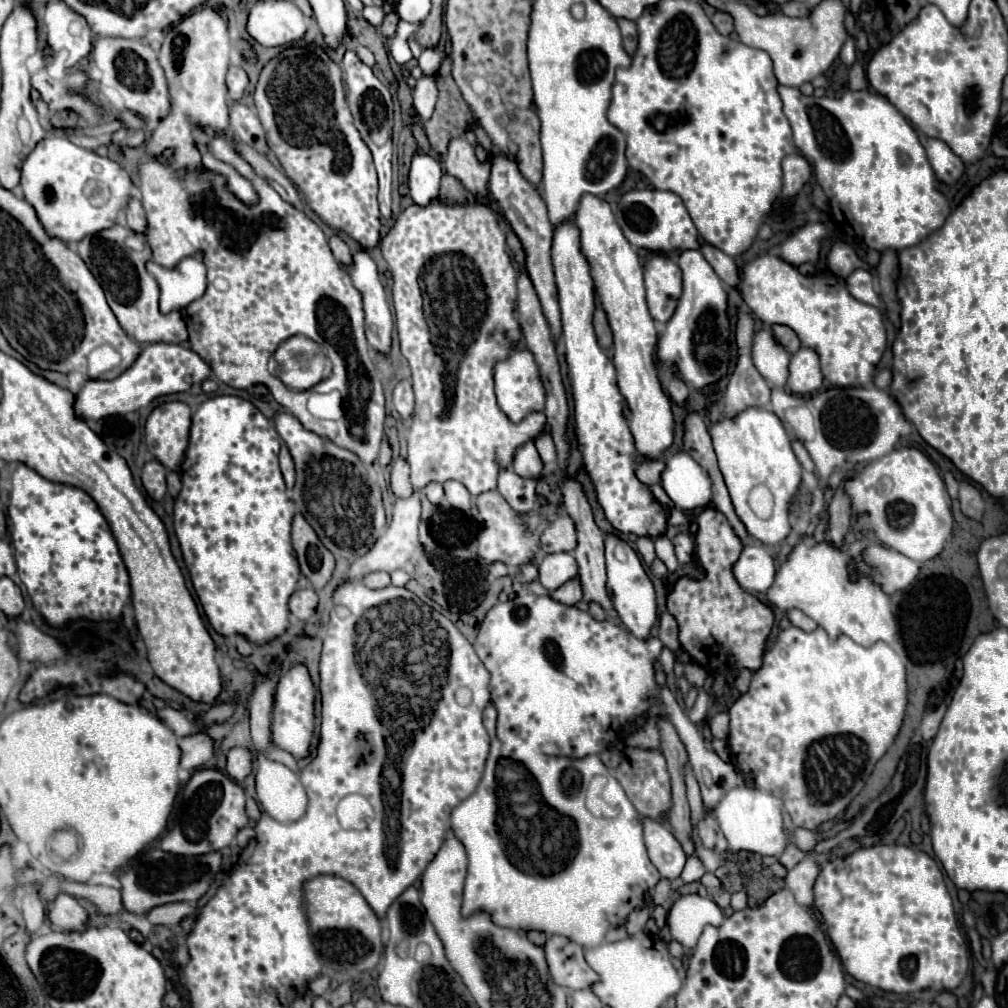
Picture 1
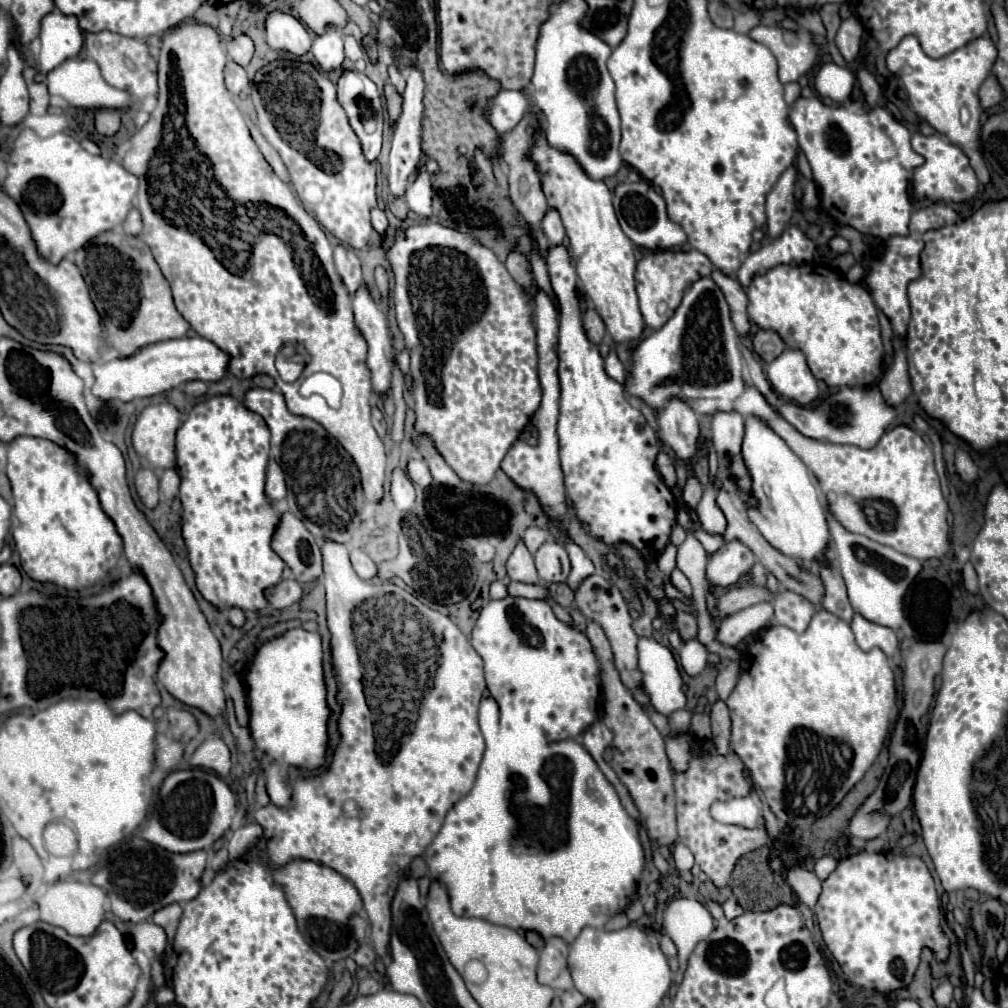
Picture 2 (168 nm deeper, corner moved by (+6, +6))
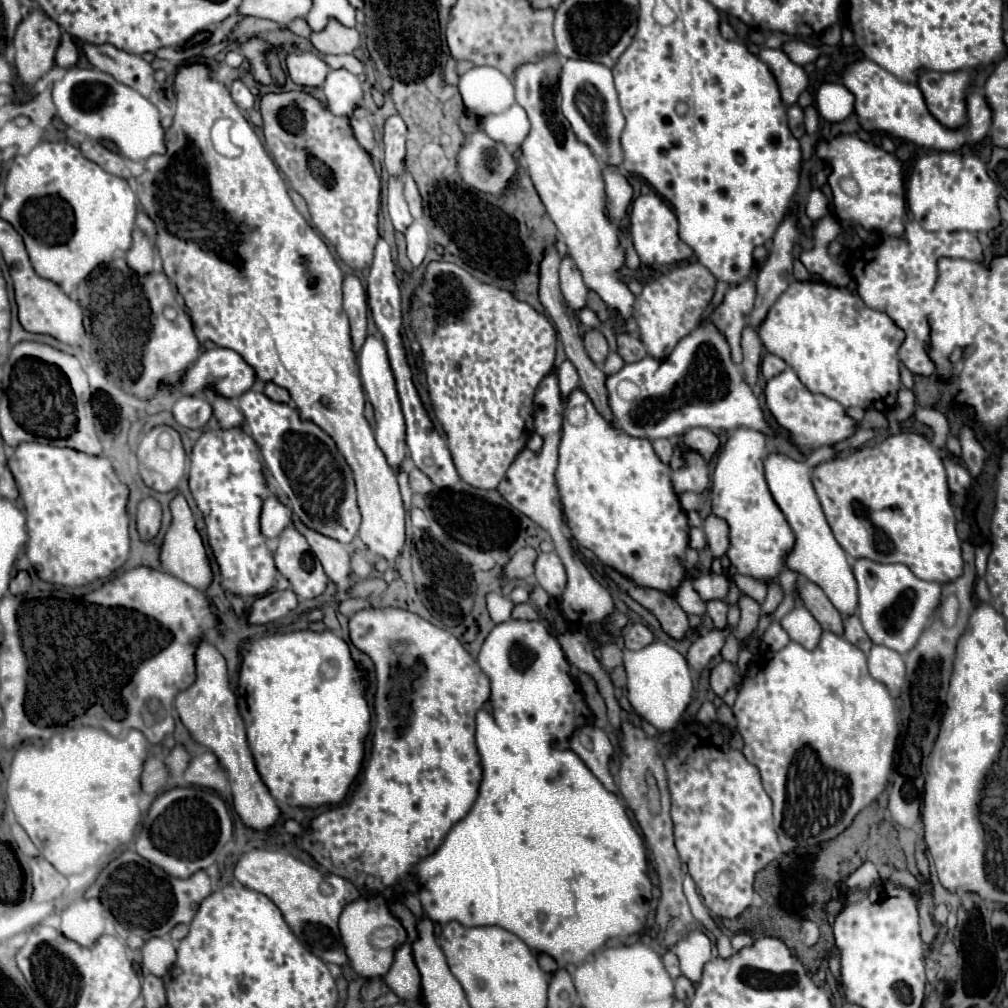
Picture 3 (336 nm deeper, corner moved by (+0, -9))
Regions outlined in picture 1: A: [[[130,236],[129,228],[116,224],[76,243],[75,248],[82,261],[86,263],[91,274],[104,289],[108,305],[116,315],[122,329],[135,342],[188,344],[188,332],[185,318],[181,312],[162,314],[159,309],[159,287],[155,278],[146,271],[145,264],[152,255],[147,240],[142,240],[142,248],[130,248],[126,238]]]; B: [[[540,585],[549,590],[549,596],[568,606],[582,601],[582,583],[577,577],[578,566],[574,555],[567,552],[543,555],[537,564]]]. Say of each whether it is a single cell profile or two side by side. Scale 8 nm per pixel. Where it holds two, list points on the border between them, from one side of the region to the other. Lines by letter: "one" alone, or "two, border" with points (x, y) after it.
A: one
B: two, border (576, 577), (572, 577), (549, 593)

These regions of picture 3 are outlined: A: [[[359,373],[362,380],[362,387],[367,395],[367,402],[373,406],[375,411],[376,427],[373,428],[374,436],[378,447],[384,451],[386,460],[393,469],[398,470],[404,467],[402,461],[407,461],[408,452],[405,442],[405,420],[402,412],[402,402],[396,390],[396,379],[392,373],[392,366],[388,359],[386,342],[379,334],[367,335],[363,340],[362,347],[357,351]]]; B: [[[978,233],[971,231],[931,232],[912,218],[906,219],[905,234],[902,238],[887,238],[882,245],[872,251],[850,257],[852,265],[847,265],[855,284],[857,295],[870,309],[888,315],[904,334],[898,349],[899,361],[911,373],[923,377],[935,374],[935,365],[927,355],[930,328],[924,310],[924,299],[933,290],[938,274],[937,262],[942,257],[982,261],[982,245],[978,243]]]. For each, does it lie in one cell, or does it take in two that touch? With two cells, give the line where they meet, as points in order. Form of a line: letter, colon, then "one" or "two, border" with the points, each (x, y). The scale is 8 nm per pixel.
A: one
B: one

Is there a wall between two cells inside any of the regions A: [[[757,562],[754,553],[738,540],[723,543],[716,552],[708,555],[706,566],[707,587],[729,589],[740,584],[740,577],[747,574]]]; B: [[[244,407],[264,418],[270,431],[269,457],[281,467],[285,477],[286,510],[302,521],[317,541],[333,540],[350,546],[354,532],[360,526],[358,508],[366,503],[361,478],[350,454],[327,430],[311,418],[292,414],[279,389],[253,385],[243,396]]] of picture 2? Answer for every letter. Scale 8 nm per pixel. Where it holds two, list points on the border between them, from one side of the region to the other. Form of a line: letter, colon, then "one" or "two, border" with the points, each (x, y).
A: one
B: one

